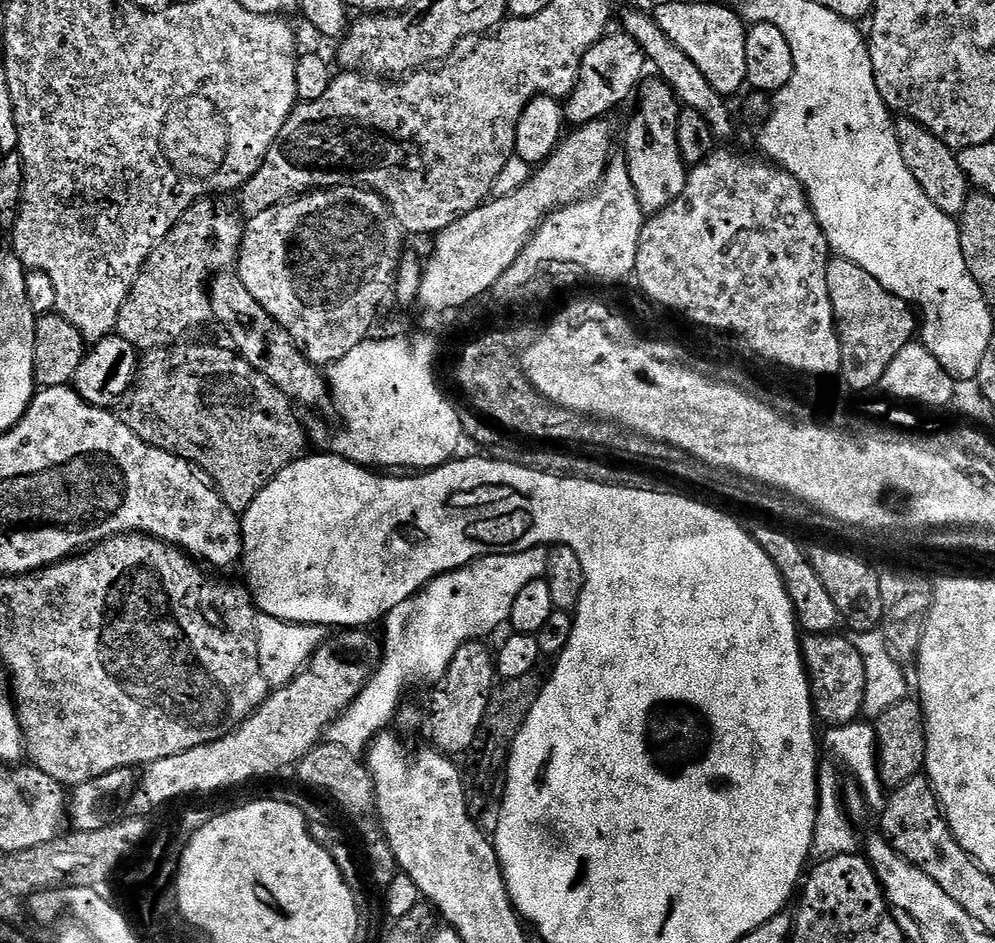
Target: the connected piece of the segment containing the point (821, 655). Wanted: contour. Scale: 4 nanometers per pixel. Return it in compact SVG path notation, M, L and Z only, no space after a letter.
M814 632L805 635L800 642L804 655L804 668L808 671L808 683L812 686L812 711L821 725L851 724L864 711L866 694L866 666L855 643L841 634Z

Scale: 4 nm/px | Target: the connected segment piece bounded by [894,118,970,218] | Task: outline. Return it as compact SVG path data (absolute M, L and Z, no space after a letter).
M907 118L895 121L894 139L902 150L902 162L906 162L918 186L926 190L926 198L930 198L934 206L942 210L942 214L953 218L960 217L970 195L970 185L966 174L962 174L962 166L958 166L956 152L950 146L946 146L946 142L934 138L934 134L926 130L926 126Z

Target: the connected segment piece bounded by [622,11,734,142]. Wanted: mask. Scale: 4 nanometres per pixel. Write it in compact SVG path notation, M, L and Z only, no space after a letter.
M647 11L646 13L628 12L626 14L623 13L622 19L624 31L635 38L638 46L642 46L644 55L650 61L651 67L653 64L660 71L657 72L659 79L666 81L670 85L681 105L685 108L693 108L702 114L706 118L706 122L709 122L711 132L717 138L717 141L728 141L726 139L734 134L734 120L727 105L729 104L727 99L712 88L694 62L662 32L662 28L658 26L658 22L655 21L652 14Z

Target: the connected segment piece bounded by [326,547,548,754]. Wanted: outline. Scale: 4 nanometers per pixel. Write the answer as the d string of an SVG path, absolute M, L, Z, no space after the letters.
M547 547L531 548L525 552L511 552L505 556L483 556L481 560L462 566L456 572L447 572L434 577L411 601L412 613L408 616L408 625L405 628L385 630L384 640L382 636L382 655L379 657L375 672L358 694L358 698L354 698L352 705L342 715L337 716L328 727L327 742L333 743L334 746L345 747L355 754L363 753L372 740L395 721L396 709L402 703L400 695L403 694L404 688L410 687L412 683L427 684L427 686L436 684L463 644L487 638L486 636L490 635L495 628L505 627L510 618L510 609L514 606L514 598L518 598L518 593L529 582L544 579L547 557Z

